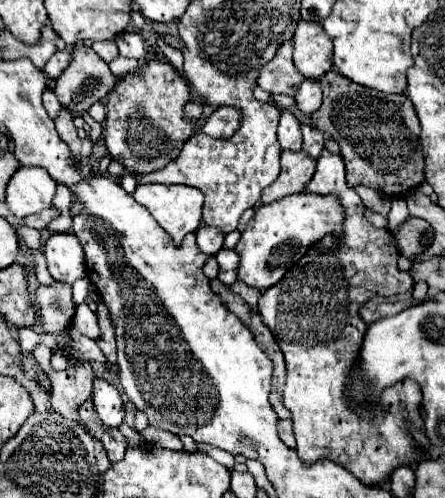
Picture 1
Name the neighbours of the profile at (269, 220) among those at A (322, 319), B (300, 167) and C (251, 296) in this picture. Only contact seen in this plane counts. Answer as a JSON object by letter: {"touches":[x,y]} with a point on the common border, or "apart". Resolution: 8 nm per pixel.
{"A":{"touches":[338,202]},"B":{"touches":[281,198]},"C":{"touches":[249,285]}}

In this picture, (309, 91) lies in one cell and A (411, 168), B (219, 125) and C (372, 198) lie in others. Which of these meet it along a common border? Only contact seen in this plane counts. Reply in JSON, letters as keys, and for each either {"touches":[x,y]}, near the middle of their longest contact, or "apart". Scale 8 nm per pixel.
{"A":{"touches":[321,98]},"B":"apart","C":"apart"}

